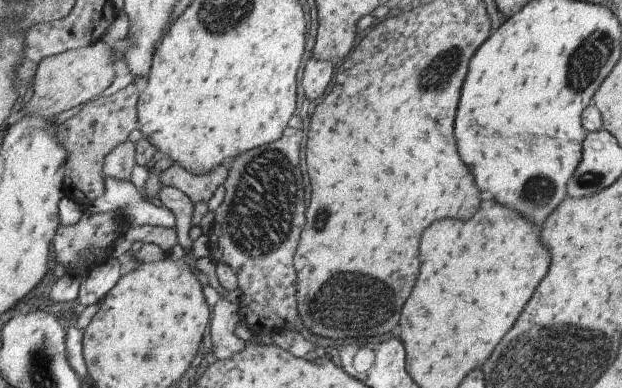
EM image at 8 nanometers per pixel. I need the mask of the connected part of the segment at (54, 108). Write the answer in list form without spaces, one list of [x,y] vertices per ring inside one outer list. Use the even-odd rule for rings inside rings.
[[[95,43],[88,47],[82,47],[82,49],[75,49],[53,55],[44,58],[40,62],[39,69],[33,83],[33,95],[30,100],[24,105],[23,115],[42,115],[42,117],[53,117],[54,115],[60,115],[64,111],[70,111],[70,109],[76,109],[78,105],[84,105],[88,103],[90,99],[94,97],[99,98],[116,79],[117,74],[120,72],[117,66],[119,66],[119,56],[116,52],[108,47],[106,43]]]

